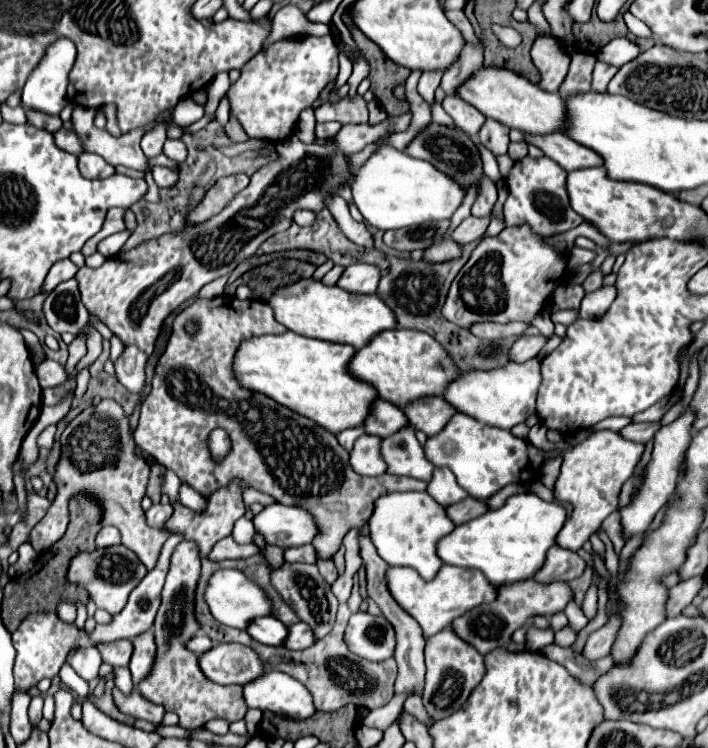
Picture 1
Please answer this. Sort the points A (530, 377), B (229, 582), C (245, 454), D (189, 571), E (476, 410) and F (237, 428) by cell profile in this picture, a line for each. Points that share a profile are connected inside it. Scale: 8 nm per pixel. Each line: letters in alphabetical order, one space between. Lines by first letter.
A E
B
C F
D

